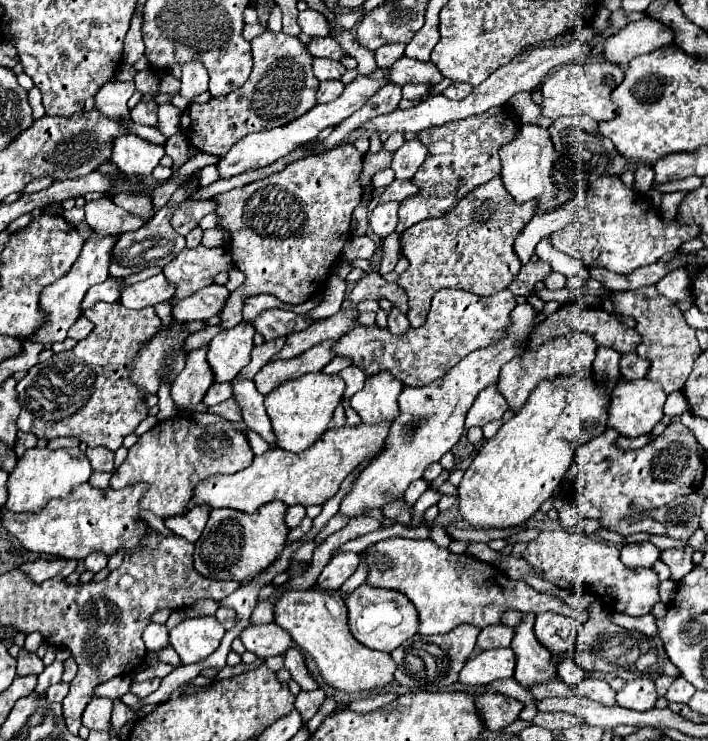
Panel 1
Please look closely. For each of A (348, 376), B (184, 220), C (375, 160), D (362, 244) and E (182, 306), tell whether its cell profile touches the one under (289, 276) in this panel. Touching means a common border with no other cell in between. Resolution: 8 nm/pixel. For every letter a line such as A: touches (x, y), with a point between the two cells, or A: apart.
A: apart
B: touches (214, 204)
C: touches (361, 172)
D: touches (342, 248)
E: touches (223, 304)

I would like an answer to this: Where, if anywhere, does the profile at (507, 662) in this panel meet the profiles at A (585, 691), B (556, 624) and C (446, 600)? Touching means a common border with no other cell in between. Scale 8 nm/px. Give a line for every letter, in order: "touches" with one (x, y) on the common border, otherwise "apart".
A: apart
B: apart
C: apart

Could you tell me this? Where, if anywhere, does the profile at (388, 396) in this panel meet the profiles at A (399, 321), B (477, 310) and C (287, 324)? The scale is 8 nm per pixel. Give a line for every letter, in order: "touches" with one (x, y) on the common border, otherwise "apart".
A: apart
B: touches (389, 373)
C: apart

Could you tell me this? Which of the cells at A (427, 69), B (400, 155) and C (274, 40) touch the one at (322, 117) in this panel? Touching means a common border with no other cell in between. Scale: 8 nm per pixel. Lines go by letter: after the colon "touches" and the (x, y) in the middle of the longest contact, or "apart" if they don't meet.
A: touches (386, 76)
B: apart
C: touches (269, 129)

